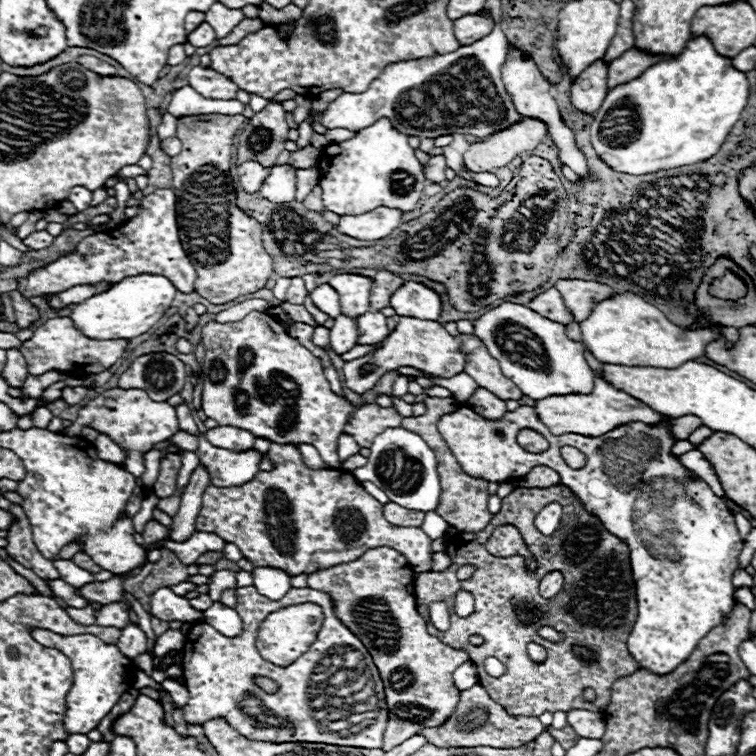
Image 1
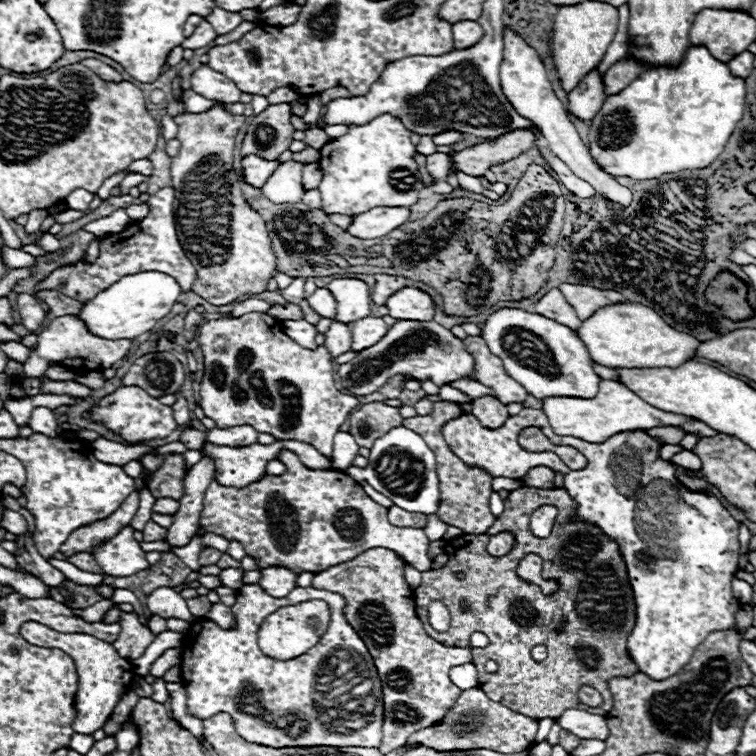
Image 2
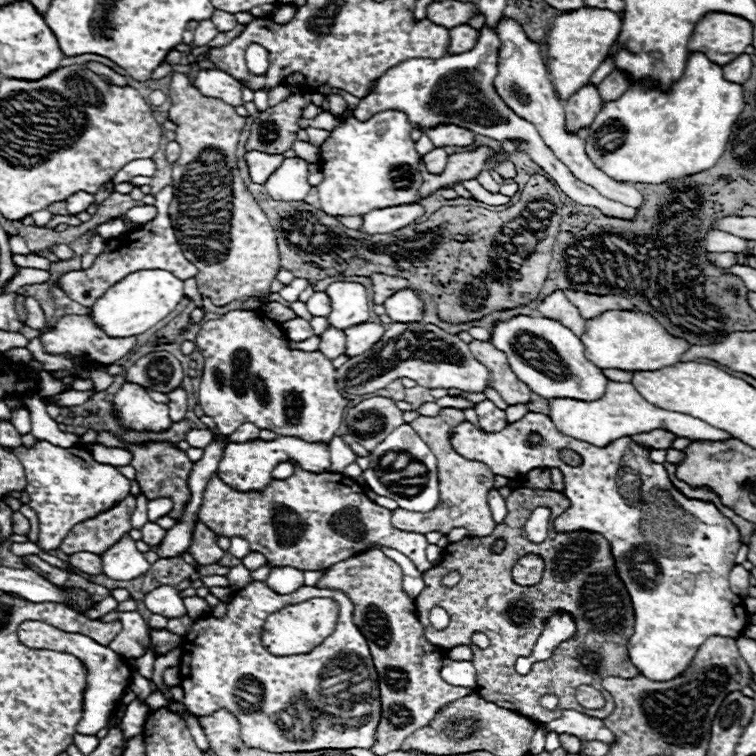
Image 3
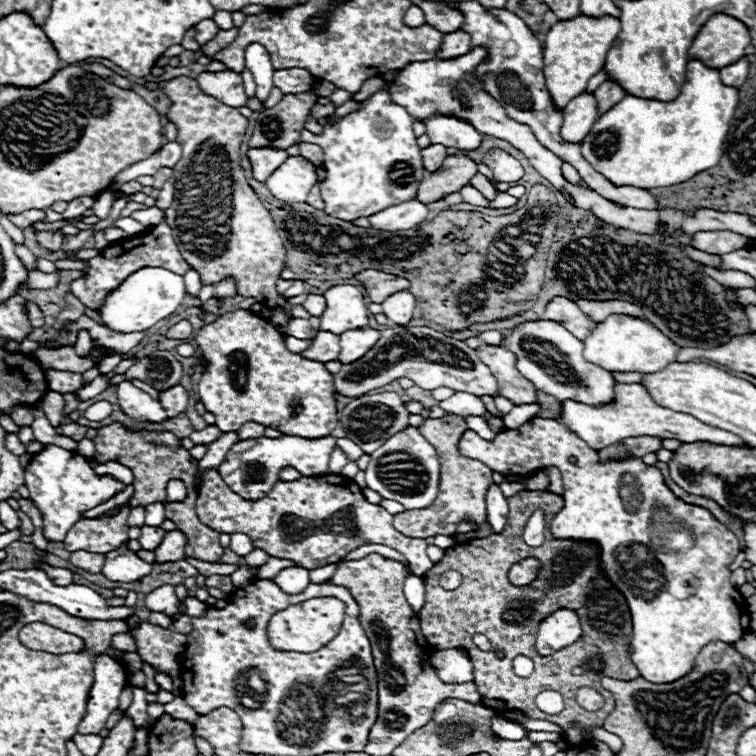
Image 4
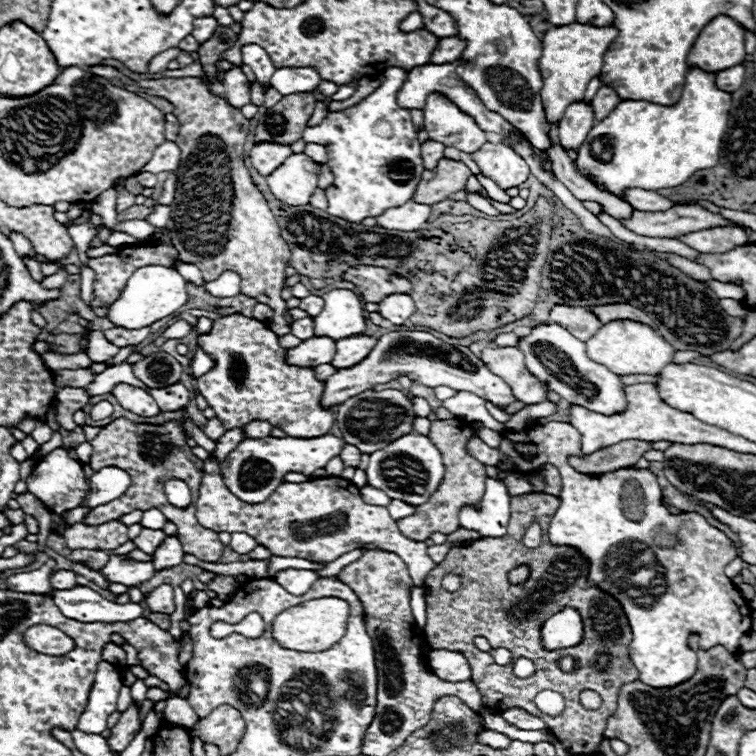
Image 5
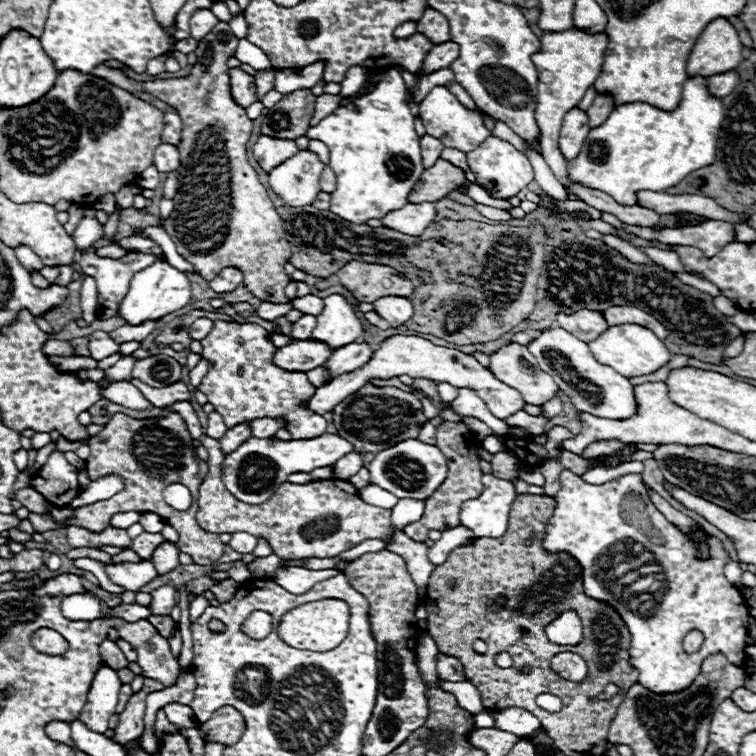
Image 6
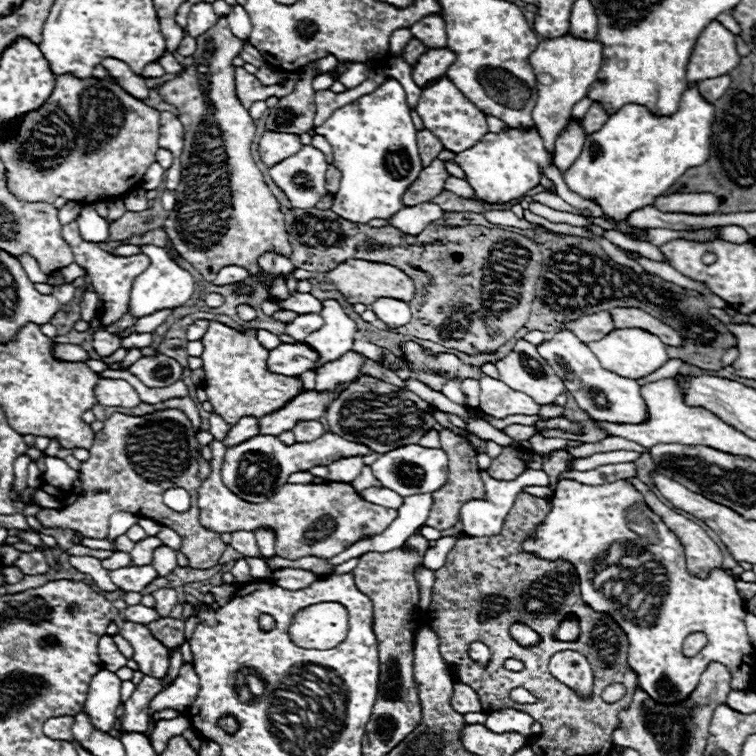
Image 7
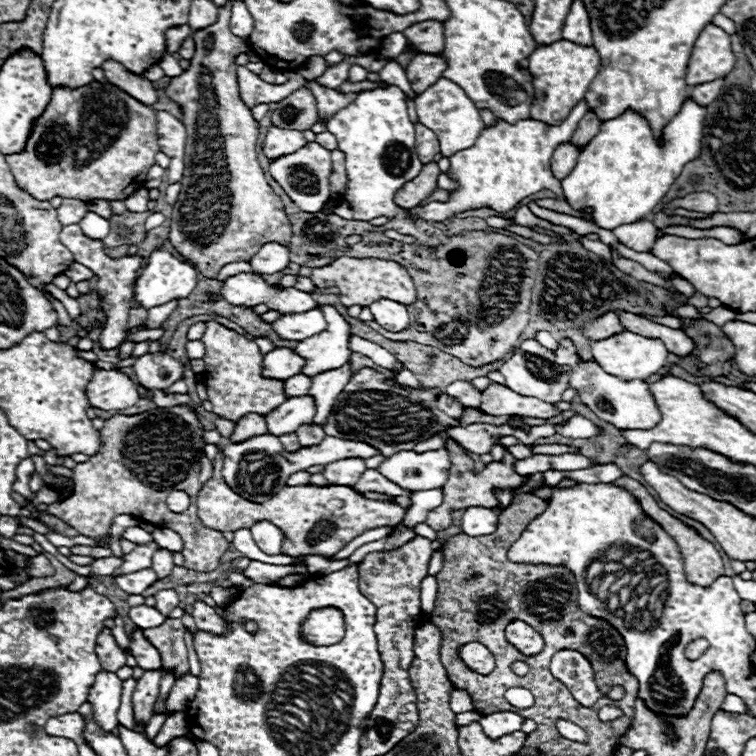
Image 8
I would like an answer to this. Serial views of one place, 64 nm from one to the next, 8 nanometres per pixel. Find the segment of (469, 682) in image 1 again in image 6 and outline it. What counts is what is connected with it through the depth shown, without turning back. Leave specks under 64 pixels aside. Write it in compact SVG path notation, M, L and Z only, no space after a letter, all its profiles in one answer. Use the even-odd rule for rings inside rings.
M438 654L438 674L444 680L450 680L450 682L464 680L462 664L456 658L448 658L448 656L442 656L442 654Z

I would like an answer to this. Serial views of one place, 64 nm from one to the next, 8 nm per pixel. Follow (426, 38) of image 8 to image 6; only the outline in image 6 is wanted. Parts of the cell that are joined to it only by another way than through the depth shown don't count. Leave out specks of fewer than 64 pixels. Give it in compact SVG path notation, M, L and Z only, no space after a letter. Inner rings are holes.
M434 8L424 10L422 20L416 24L416 32L428 36L428 40L432 40L432 44L442 44L442 42L450 40L448 20Z

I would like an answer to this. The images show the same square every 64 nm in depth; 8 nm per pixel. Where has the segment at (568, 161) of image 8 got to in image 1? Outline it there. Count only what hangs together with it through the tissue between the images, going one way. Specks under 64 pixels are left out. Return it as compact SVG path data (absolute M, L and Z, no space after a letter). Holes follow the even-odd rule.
M598 60L596 64L590 64L590 68L584 70L574 80L570 90L570 100L576 110L580 110L582 114L594 114L602 106L608 94L606 74L608 66L604 66L602 60Z

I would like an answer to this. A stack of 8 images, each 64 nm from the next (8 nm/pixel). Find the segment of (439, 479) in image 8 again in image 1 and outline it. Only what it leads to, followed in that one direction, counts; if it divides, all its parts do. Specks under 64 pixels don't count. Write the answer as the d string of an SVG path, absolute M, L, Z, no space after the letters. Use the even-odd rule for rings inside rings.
M388 428L380 436L376 436L368 464L350 472L358 482L372 482L380 490L386 492L390 502L400 504L402 508L416 512L432 512L440 500L440 480L436 472L436 456L428 448L428 444L414 432L404 428Z

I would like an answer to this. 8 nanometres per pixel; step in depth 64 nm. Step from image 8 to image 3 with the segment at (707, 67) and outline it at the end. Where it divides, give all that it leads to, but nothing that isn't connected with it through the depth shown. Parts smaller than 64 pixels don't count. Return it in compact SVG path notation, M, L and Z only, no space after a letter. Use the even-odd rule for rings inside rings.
M712 12L708 14L700 24L696 24L696 32L692 34L692 40L688 42L688 52L702 52L706 58L714 64L728 64L736 56L744 54L744 48L752 44L752 24L746 22L740 16L724 14L724 12Z

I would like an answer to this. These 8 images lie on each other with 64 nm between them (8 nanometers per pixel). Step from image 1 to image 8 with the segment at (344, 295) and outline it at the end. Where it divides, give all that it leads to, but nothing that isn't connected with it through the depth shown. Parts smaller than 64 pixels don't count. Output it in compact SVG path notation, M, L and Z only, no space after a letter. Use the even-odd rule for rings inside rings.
M322 306L322 312L328 322L328 328L320 332L320 336L312 336L296 344L296 354L300 354L306 360L300 374L308 378L344 366L350 356L350 326L332 306Z

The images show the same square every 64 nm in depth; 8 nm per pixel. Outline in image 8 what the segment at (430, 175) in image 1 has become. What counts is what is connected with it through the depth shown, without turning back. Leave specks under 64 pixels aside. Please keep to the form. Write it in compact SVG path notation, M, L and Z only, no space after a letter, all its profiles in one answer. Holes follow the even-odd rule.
M414 122L414 130L416 130L416 154L420 156L422 164L428 164L440 152L438 138L430 128L426 128L420 122Z

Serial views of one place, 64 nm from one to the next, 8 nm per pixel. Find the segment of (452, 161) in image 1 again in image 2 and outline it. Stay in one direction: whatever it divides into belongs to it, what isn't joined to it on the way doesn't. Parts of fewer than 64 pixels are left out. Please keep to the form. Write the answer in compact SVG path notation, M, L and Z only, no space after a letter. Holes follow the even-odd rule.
M460 171L456 172L456 176L458 178L458 182L459 182L460 186L462 186L464 189L471 191L473 193L476 193L476 194L483 195L493 201L499 199L498 194L483 187L480 179L478 177L468 176Z

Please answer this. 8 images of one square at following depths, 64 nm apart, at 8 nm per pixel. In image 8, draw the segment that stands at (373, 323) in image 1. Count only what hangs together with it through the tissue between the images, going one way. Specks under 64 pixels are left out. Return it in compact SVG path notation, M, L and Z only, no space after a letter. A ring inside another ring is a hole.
M348 364L344 368L332 370L332 372L324 372L320 376L316 376L312 380L312 386L308 390L308 396L312 396L316 402L316 414L312 418L312 424L324 426L328 414L332 412L332 406L336 402L336 396L342 392L342 388L348 384L352 376L352 370L348 368Z

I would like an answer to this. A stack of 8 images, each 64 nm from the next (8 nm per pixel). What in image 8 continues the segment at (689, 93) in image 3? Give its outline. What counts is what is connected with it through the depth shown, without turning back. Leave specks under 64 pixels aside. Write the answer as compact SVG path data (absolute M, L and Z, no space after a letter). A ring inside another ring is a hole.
M688 98L678 116L674 116L664 128L664 148L658 148L648 122L630 110L602 122L598 136L588 142L588 146L580 152L574 170L562 180L566 202L578 212L584 212L584 208L590 206L594 210L590 214L592 224L604 230L614 230L620 224L642 220L662 202L682 166L698 156L704 112L706 108L692 104Z

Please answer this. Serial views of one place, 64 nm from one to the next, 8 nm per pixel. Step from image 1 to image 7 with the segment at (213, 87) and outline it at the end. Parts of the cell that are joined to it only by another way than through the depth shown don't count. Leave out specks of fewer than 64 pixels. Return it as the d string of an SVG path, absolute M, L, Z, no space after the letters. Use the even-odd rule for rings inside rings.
M236 68L236 78L234 80L236 80L238 100L244 104L244 108L250 108L258 100L268 100L272 96L276 96L276 98L286 96L288 92L294 90L294 86L298 84L300 76L290 74L290 82L286 82L284 86L278 86L278 84L264 86L264 84L260 84L260 80L254 74L246 72L244 68Z

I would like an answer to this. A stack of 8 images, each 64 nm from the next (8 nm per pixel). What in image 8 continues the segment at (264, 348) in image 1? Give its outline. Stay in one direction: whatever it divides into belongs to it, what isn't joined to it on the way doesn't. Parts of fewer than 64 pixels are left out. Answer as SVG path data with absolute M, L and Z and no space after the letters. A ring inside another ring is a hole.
M210 320L206 322L206 332L202 336L206 346L204 354L204 382L208 386L208 400L214 406L214 414L238 422L242 416L256 412L256 414L270 414L284 402L284 390L280 380L268 380L262 376L262 354L254 340L240 336L238 332L224 328L222 324ZM304 424L298 428L298 438L300 438L300 444L302 446L316 446L324 440L324 430L320 426L312 426L312 424Z

